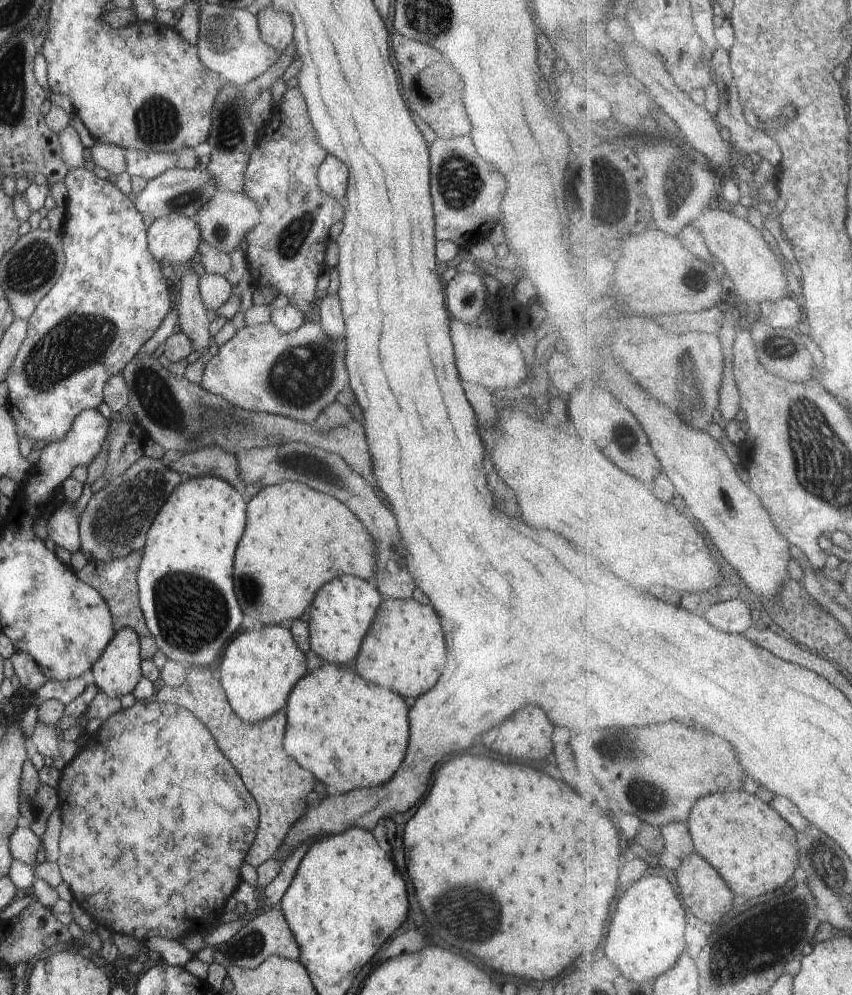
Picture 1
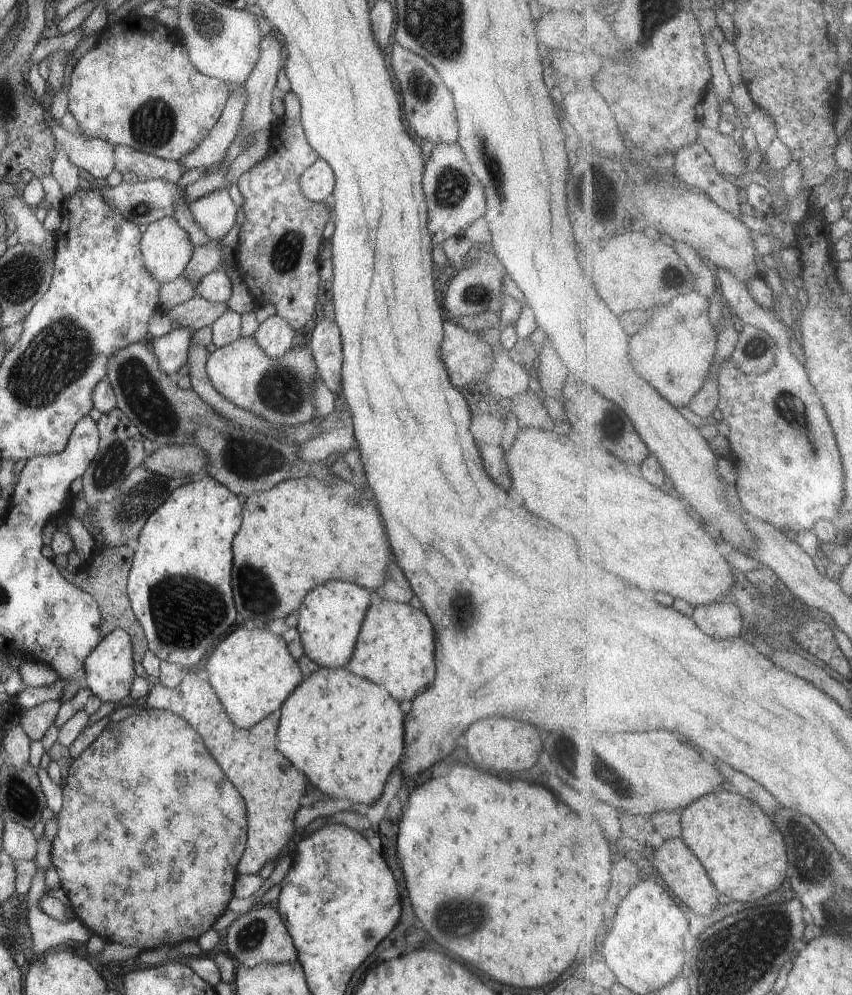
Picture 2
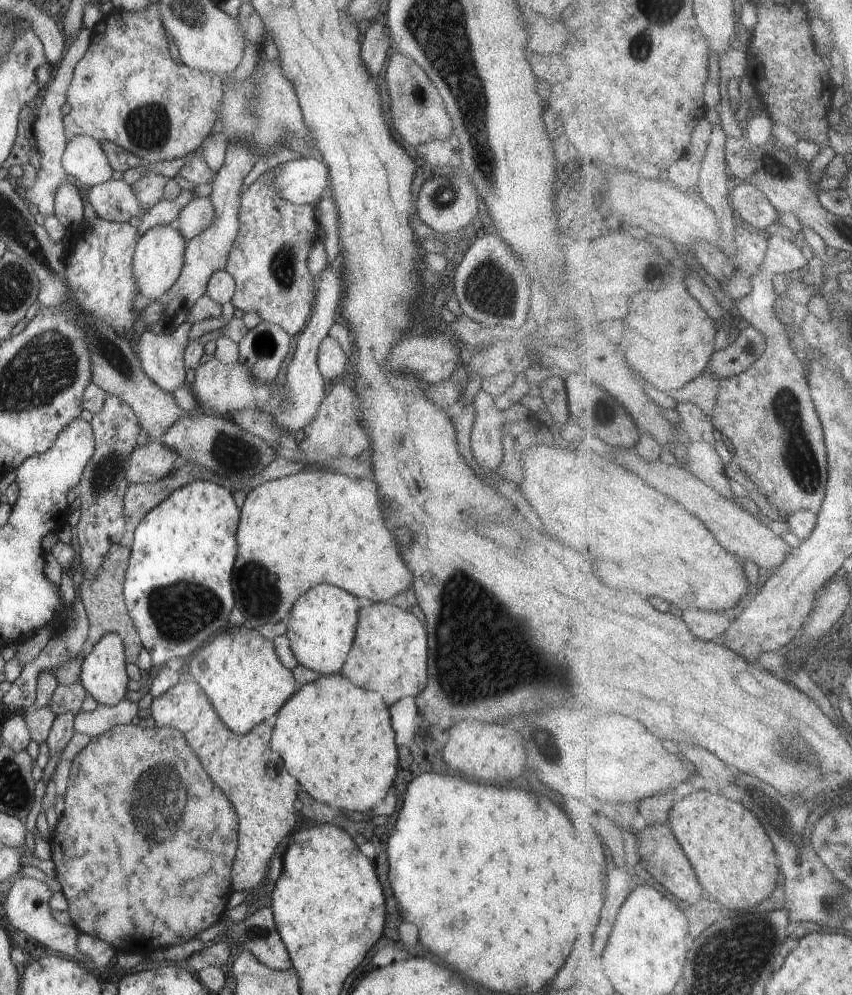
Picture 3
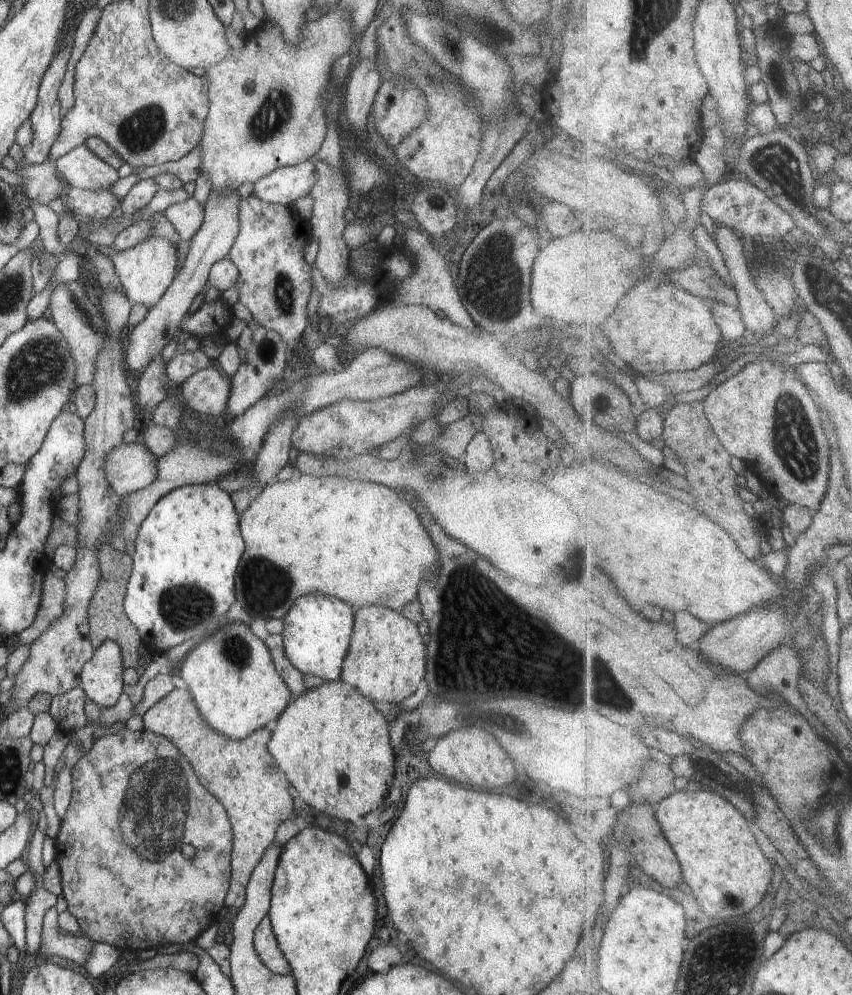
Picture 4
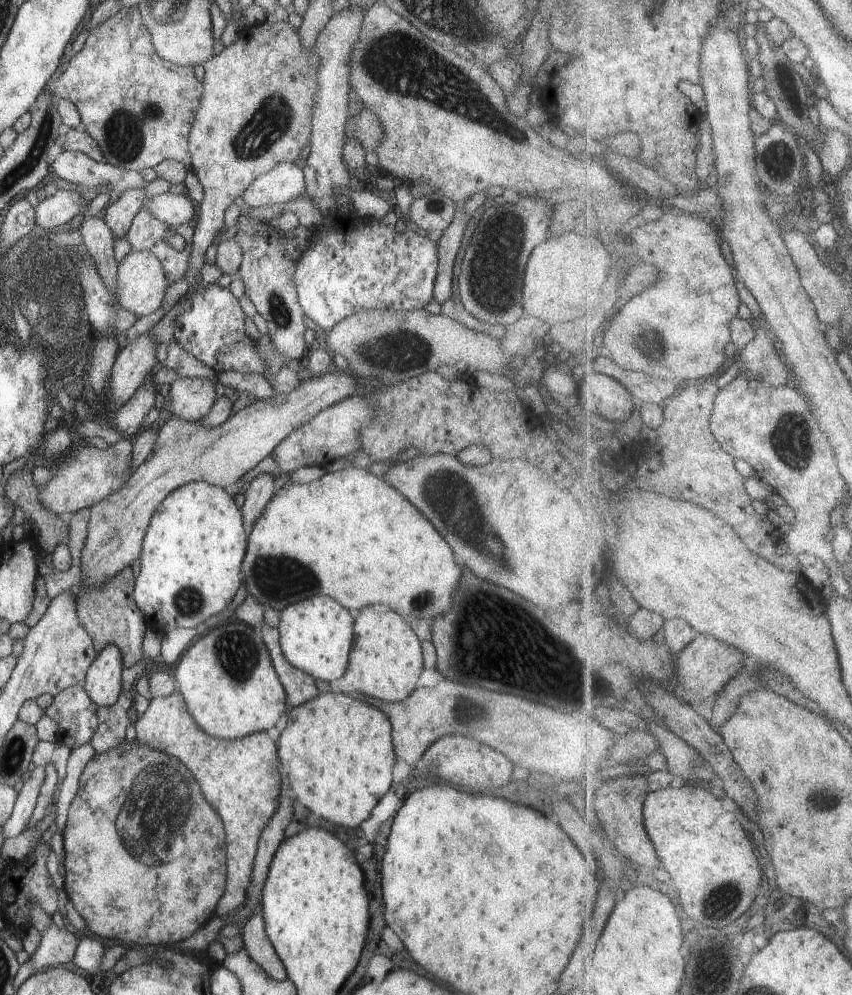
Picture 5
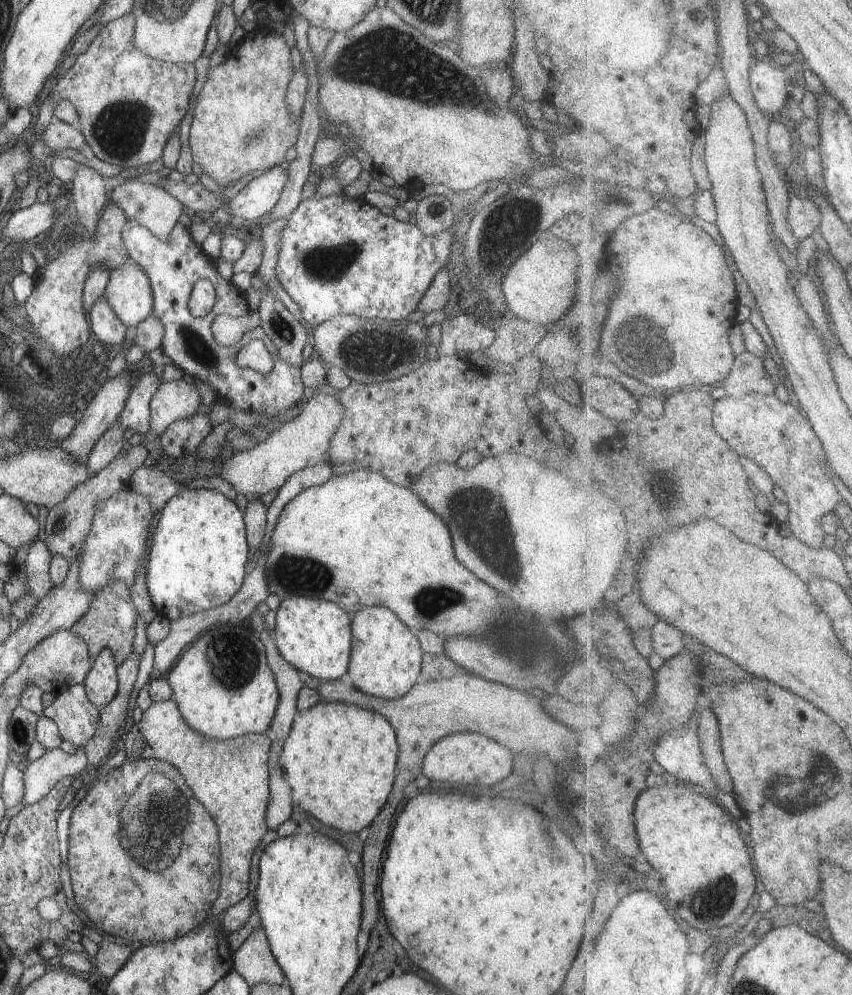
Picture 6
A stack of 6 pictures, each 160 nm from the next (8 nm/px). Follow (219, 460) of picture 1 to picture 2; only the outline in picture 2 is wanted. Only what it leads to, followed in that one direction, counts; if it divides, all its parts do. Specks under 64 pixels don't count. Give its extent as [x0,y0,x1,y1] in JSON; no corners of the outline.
[141,444,207,479]

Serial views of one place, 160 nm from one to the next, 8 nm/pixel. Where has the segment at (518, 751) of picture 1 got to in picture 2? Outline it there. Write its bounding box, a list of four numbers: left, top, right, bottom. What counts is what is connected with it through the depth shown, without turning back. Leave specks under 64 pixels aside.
[462,718,541,772]

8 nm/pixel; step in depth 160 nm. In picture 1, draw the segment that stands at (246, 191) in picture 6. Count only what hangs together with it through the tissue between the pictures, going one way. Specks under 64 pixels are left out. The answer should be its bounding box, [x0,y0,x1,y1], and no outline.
[316,155,348,200]

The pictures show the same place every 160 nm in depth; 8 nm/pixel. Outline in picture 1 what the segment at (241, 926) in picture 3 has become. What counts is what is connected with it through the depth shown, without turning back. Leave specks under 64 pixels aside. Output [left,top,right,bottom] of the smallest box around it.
[213,910,300,969]

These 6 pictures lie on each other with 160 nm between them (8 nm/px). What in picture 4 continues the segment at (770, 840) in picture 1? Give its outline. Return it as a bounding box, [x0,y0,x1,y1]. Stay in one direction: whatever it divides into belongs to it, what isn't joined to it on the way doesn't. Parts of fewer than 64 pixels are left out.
[655,785,774,920]

